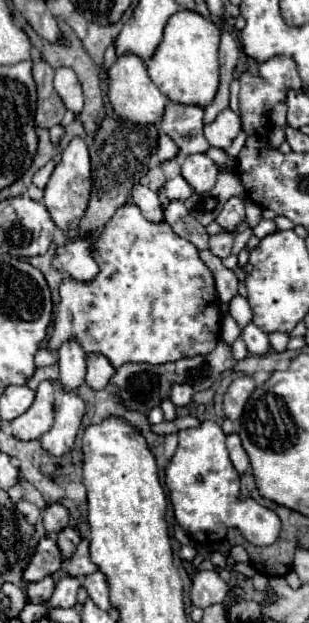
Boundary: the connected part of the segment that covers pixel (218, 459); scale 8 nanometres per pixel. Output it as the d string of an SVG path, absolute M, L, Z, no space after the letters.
M203 421L199 427L179 431L179 447L165 469L165 481L171 489L175 519L193 541L209 547L211 543L225 539L225 533L229 527L237 527L241 531L241 535L253 545L273 545L277 541L279 529L281 529L281 521L279 521L277 513L273 513L267 507L261 507L257 501L239 501L237 499L239 475L229 461L229 453L225 447L225 435L215 421Z

